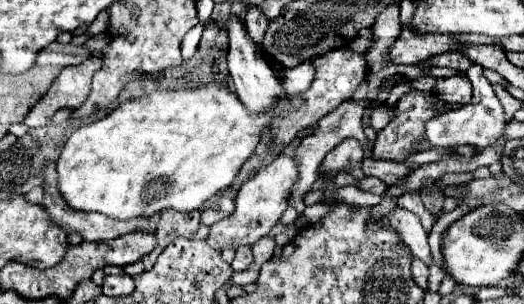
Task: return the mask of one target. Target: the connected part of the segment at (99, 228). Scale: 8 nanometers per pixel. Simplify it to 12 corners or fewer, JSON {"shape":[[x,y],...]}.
{"shape":[[44,172],[44,200],[52,222],[88,242],[156,232],[158,216],[110,220],[70,208],[58,196],[58,174]]}

